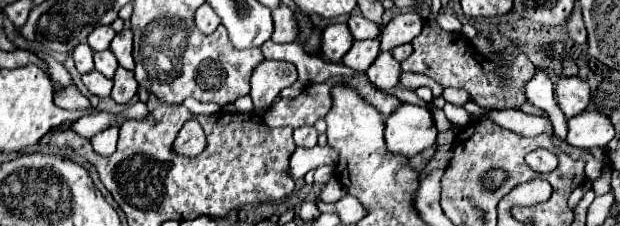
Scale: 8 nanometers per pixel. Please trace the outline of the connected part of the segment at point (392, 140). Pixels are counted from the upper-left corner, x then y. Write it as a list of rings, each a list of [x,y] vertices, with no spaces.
[[[400,105],[384,119],[384,137],[388,151],[410,159],[436,145],[436,127],[426,107]]]

